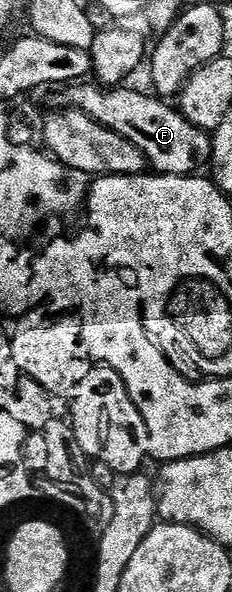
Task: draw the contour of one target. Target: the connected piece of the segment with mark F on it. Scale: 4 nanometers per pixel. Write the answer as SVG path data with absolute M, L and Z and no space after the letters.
M84 81L67 88L68 99L75 110L86 113L106 129L126 137L144 154L153 172L162 175L195 175L207 168L211 161L212 136L198 129L171 102L155 94L143 95L140 91L131 91L128 85L115 89Z

